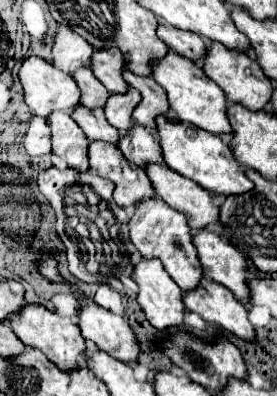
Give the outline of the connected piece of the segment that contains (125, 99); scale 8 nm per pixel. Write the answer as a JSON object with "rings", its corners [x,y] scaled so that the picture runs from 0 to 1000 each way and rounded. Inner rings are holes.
{"rings":[[[466,222],[451,237],[394,237],[372,278],[379,298],[394,303],[401,318],[415,318],[430,333],[451,333],[473,323],[473,283],[509,253],[509,237],[480,222]]]}

